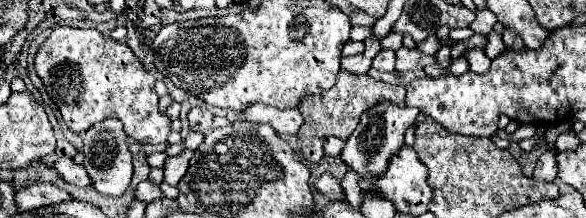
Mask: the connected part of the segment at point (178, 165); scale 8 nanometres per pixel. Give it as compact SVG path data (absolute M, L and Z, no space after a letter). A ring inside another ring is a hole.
M183 149L175 157L167 157L163 163L163 173L165 173L163 181L169 185L175 185L177 181L181 181L181 175L185 175L191 157L193 157L193 151L189 151L189 149Z

